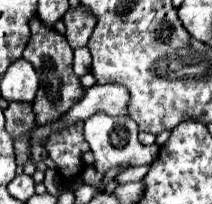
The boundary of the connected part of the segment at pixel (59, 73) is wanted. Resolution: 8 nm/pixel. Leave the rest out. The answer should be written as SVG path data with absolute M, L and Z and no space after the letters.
M32 18L30 28L32 28L32 36L24 50L24 60L28 60L40 76L40 90L36 94L32 110L36 114L36 126L44 126L64 116L62 112L68 110L72 104L76 104L80 96L84 96L84 88L80 86L80 78L72 72L72 48L68 40L60 36L56 30L42 26L40 20L36 18Z

